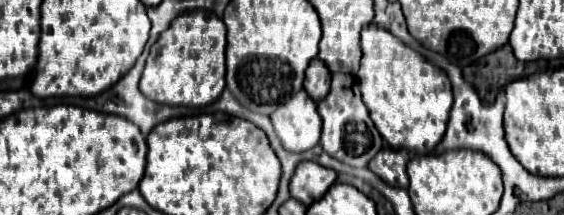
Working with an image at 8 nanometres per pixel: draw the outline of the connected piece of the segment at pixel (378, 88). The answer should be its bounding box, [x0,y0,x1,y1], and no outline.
[357,24,453,154]

